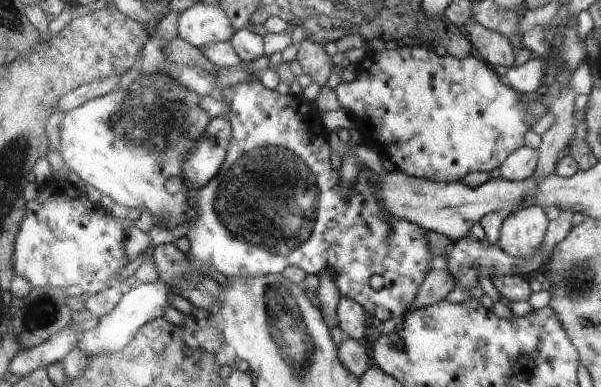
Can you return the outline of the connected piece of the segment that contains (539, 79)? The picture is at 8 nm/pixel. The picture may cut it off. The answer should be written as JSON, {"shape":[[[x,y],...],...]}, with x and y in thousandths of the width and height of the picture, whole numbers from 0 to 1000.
{"shape":[[[902,150],[880,155],[869,173],[859,168],[845,178],[839,204],[852,233],[869,240],[889,240],[905,233],[908,155]]]}

